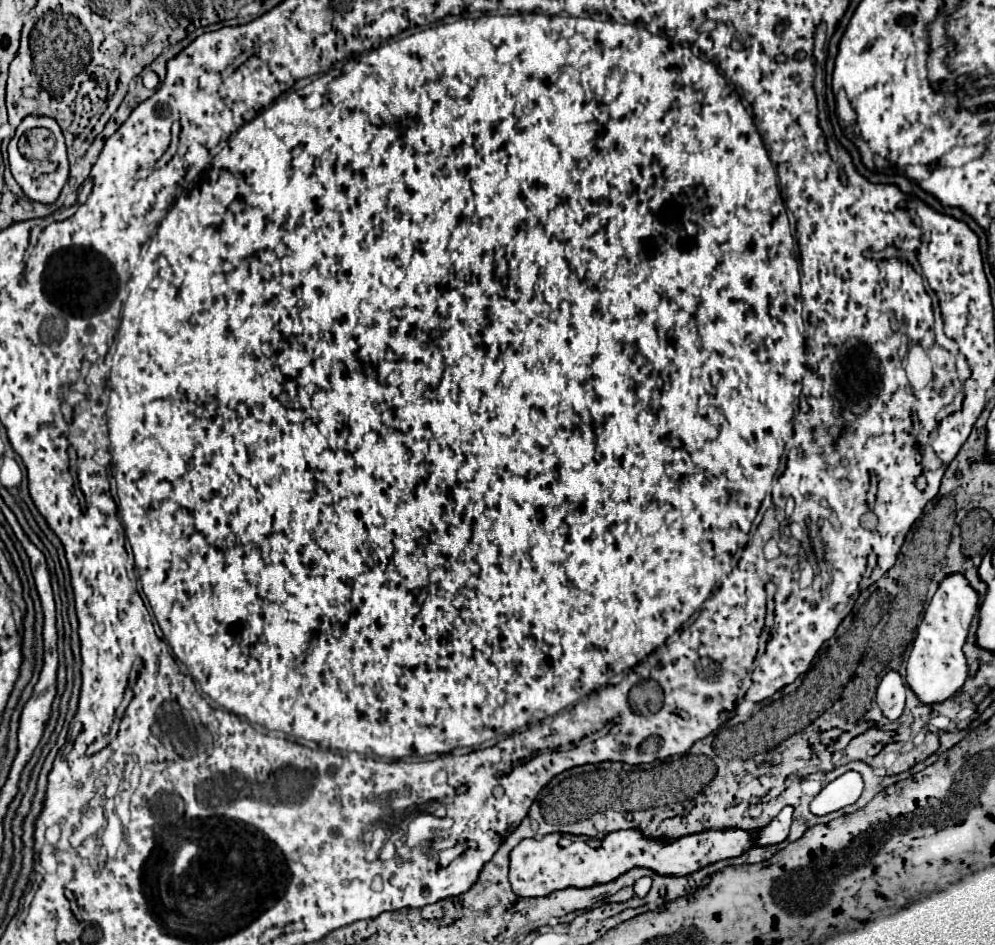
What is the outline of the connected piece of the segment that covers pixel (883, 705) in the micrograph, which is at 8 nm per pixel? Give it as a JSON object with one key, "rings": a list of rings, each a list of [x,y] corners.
{"rings":[[[888,671],[882,677],[876,691],[876,703],[890,721],[896,721],[902,715],[906,703],[906,683],[898,671]]]}

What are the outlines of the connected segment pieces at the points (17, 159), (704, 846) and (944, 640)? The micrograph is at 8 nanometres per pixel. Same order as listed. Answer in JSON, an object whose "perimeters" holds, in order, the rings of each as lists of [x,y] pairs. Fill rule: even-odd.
{"perimeters":[[[[26,117],[26,121],[20,123],[20,127],[16,129],[14,139],[12,139],[10,145],[8,145],[8,159],[10,159],[10,171],[12,171],[14,179],[18,181],[18,185],[22,187],[22,191],[26,193],[26,197],[30,197],[32,201],[42,203],[42,205],[52,205],[52,203],[58,199],[62,187],[64,187],[66,181],[68,181],[68,171],[70,171],[70,169],[68,169],[68,155],[66,155],[64,135],[54,119],[50,119],[50,117]],[[34,127],[46,127],[46,129],[54,135],[54,139],[56,139],[56,147],[54,147],[54,153],[52,153],[52,165],[36,165],[34,161],[28,161],[26,157],[18,155],[18,139],[20,139],[28,129],[34,129]]],[[[637,829],[609,833],[604,839],[594,837],[570,837],[564,833],[550,833],[542,839],[527,838],[520,841],[509,855],[509,881],[518,897],[542,897],[556,889],[566,887],[590,887],[596,883],[614,881],[632,867],[648,867],[660,875],[690,875],[720,859],[738,857],[752,845],[750,835],[742,829],[728,831],[704,831],[686,835],[674,843],[652,841],[642,837]]],[[[964,573],[946,575],[924,613],[912,653],[908,657],[906,679],[910,689],[916,693],[920,701],[942,703],[964,685],[968,665],[962,647],[966,643],[968,629],[976,611],[978,611],[978,591],[970,587],[970,581],[964,577]]]]}

